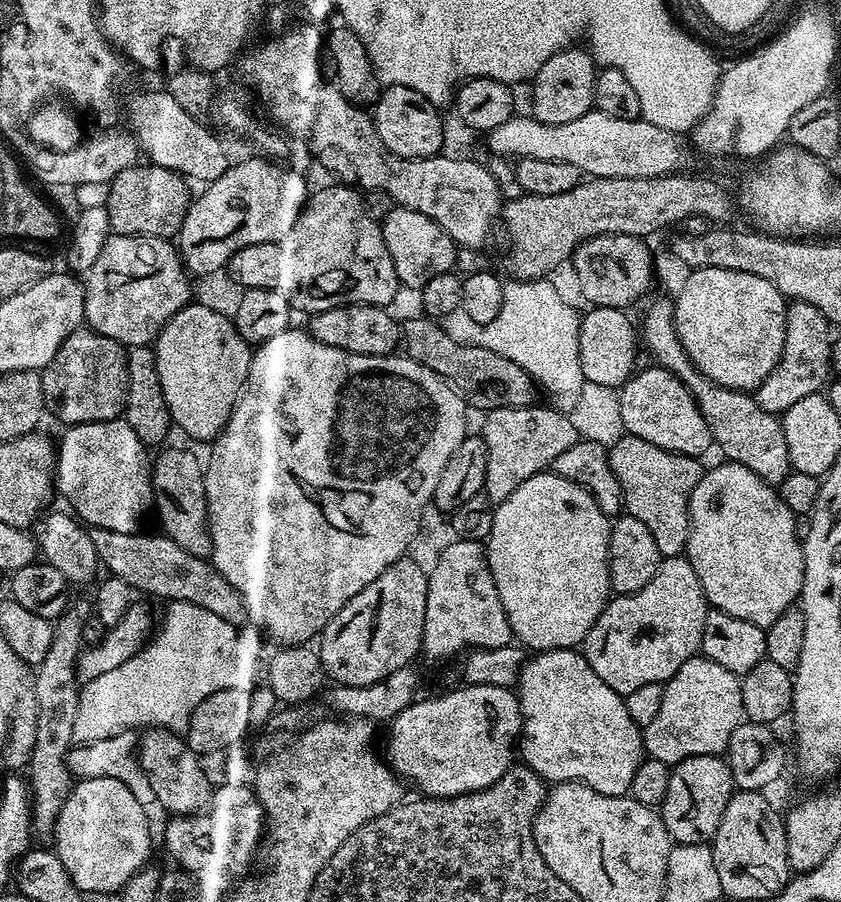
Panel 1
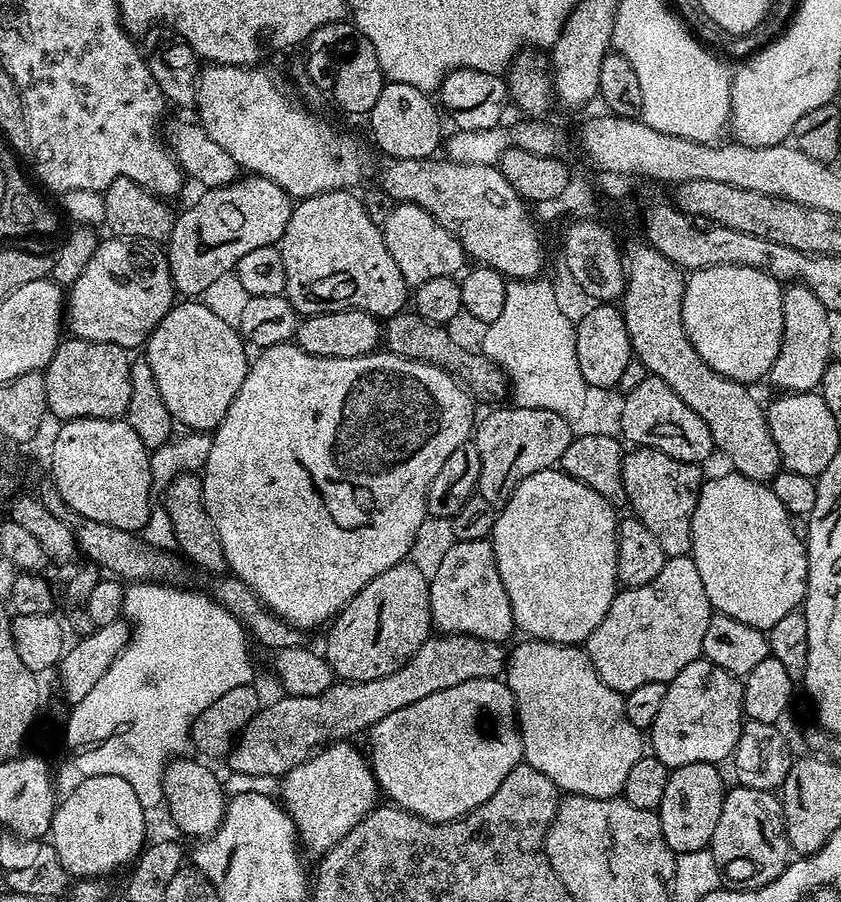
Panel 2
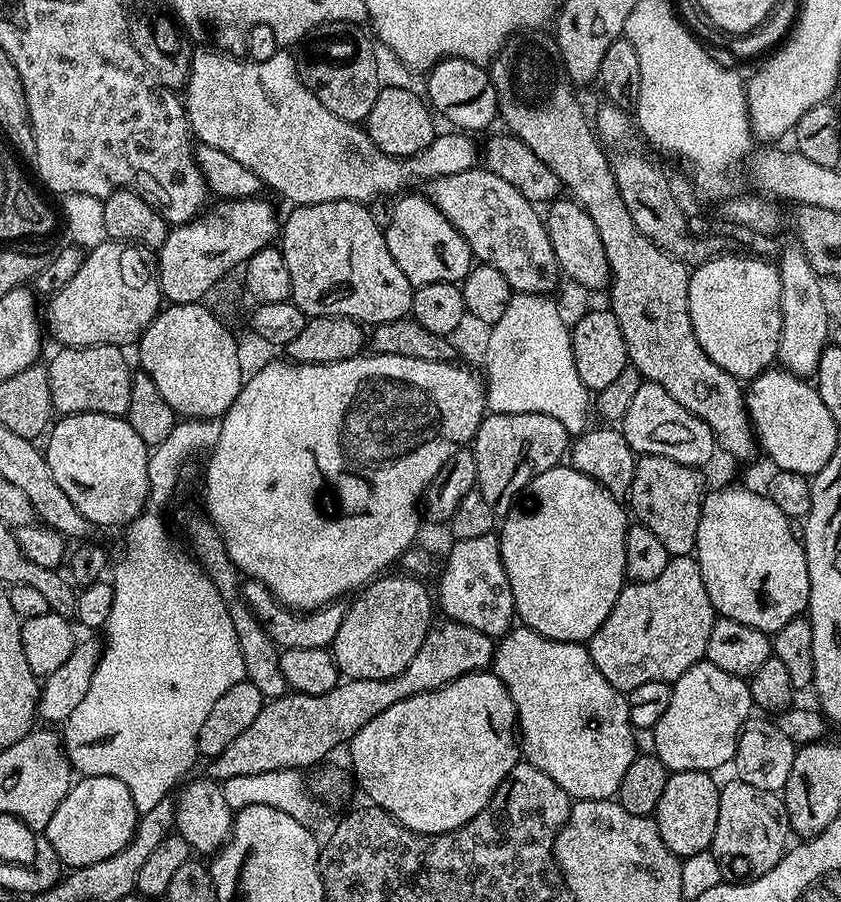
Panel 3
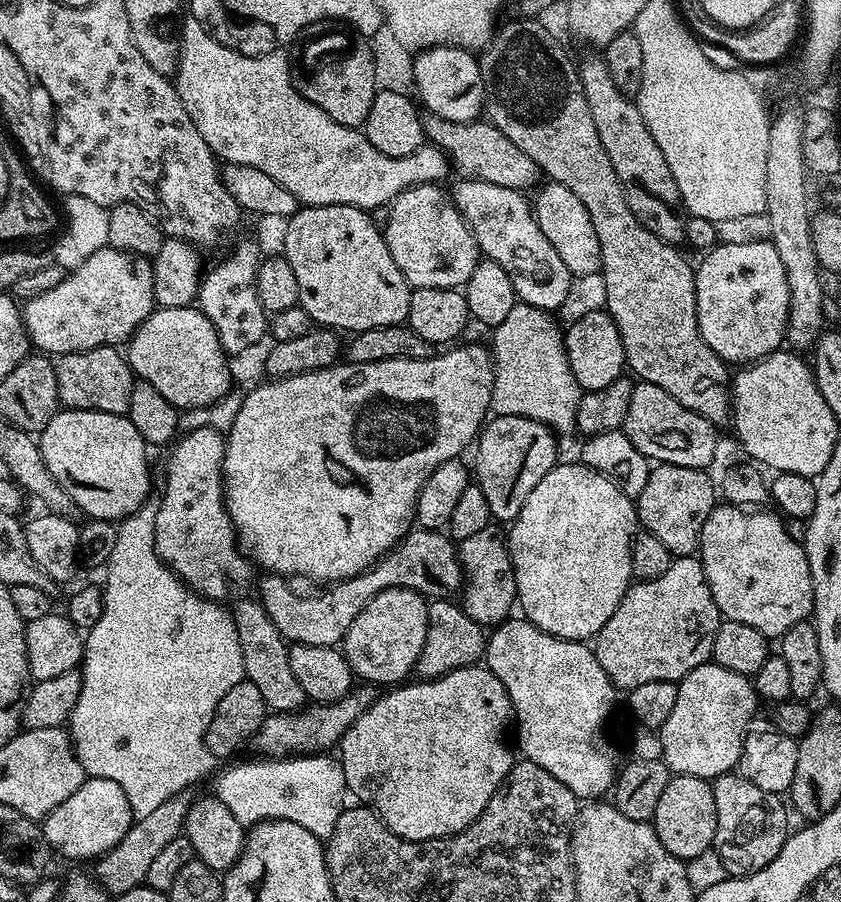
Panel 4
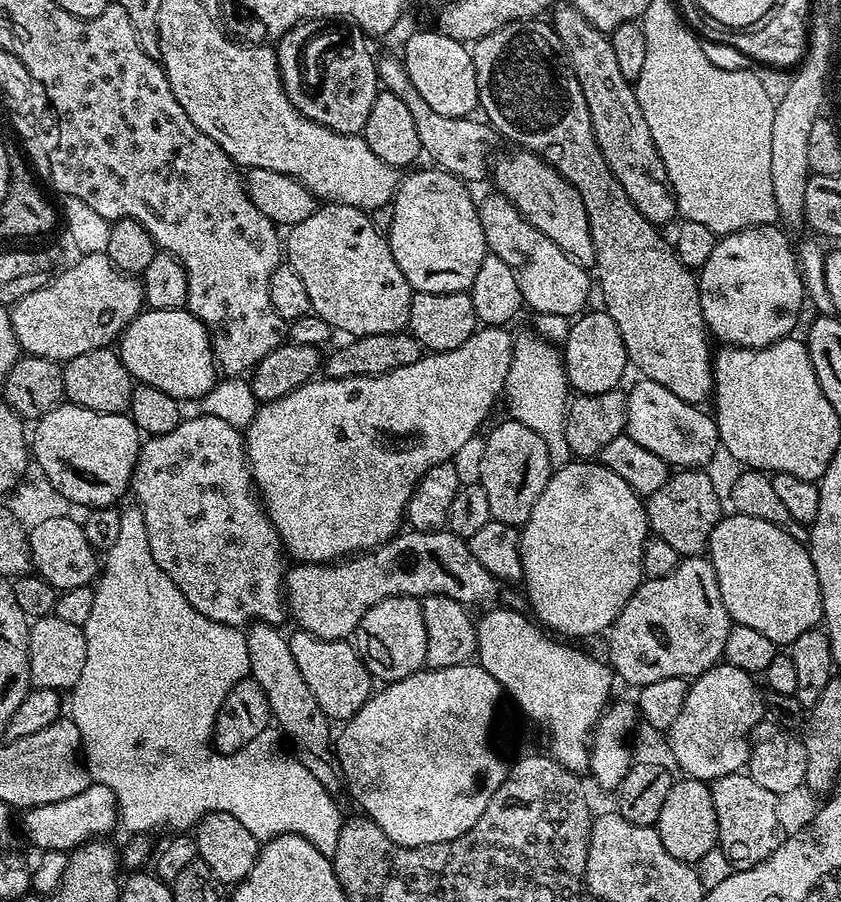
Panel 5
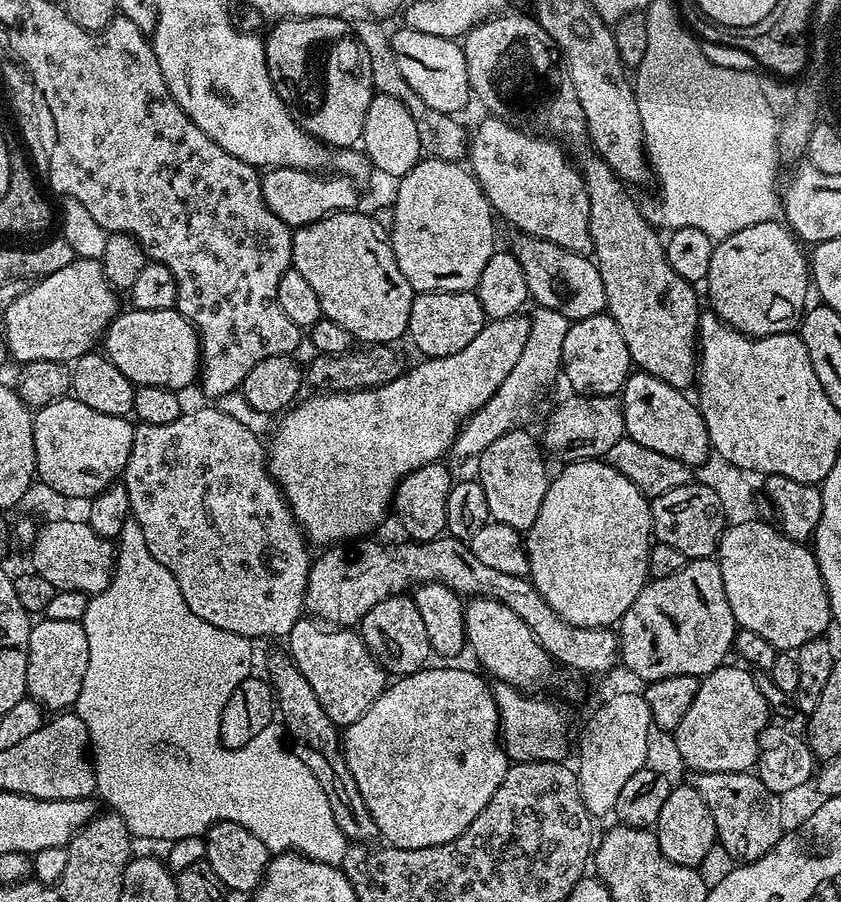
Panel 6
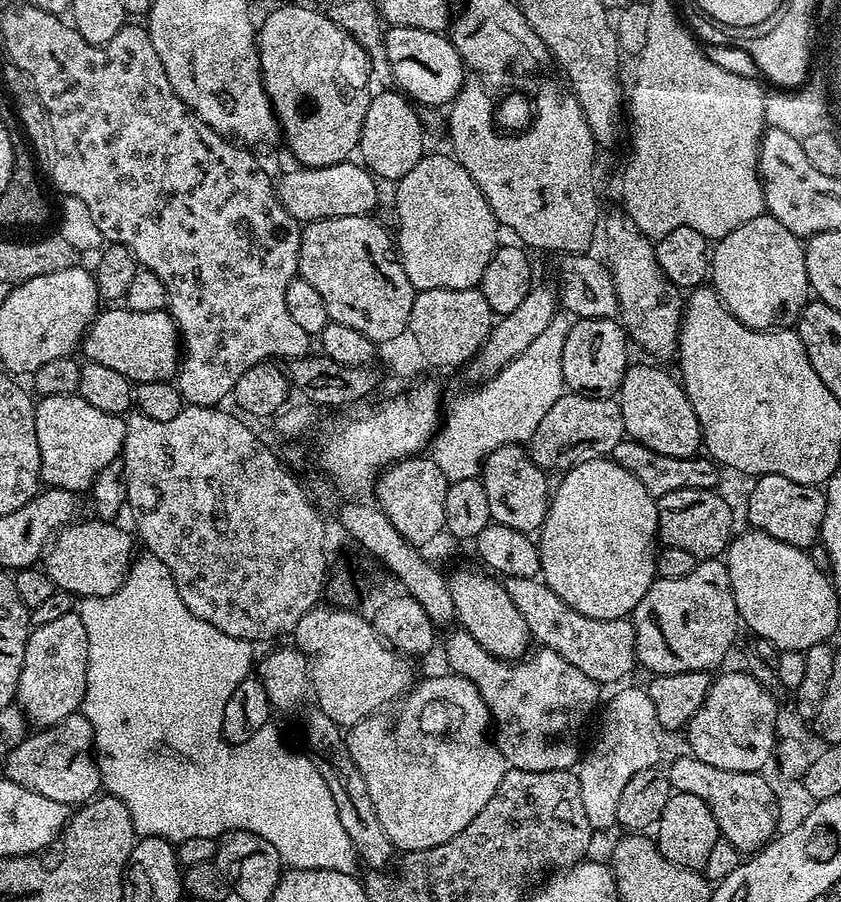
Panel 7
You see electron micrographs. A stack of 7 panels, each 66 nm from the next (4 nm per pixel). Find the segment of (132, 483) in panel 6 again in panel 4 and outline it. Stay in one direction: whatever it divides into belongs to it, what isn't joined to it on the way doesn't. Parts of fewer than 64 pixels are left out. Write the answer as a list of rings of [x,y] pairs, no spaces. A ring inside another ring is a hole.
[[[202,428],[194,429],[192,431],[185,431],[182,438],[177,439],[175,443],[167,449],[168,461],[164,464],[164,493],[158,498],[157,503],[157,518],[154,520],[154,546],[158,558],[163,564],[174,573],[179,580],[184,581],[189,588],[194,592],[199,592],[201,596],[214,600],[217,602],[223,601],[224,595],[228,592],[228,587],[231,584],[244,584],[252,576],[253,565],[250,563],[249,557],[238,547],[236,538],[236,528],[232,524],[230,514],[224,505],[224,441],[226,439],[225,433],[220,432],[216,428]]]

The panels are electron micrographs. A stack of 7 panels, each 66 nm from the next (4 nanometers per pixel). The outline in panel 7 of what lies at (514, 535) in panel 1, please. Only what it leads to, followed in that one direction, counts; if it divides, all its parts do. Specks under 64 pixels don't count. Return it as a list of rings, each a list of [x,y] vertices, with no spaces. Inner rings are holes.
[[[611,458],[582,461],[559,478],[560,485],[557,488],[555,485],[551,493],[548,513],[538,533],[540,576],[566,606],[578,610],[578,614],[586,614],[586,618],[622,620],[631,617],[646,590],[650,590],[652,581],[657,579],[657,497],[652,496],[630,470],[622,470]]]

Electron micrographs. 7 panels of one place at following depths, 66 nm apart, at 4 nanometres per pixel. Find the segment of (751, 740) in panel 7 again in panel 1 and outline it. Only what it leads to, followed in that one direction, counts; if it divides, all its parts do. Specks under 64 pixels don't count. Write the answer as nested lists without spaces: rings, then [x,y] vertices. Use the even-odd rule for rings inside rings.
[[[702,654],[691,656],[673,676],[664,684],[662,706],[654,722],[650,722],[642,730],[645,753],[651,759],[661,760],[670,766],[682,763],[686,758],[695,756],[720,756],[727,753],[733,740],[731,734],[744,720],[744,707],[742,706],[741,677],[735,676],[726,666],[718,666],[710,658]]]

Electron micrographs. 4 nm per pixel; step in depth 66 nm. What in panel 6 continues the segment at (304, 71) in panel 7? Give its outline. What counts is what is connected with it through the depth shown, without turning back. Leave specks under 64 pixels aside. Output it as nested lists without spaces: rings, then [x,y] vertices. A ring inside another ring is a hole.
[[[294,16],[275,21],[264,40],[266,66],[270,70],[272,85],[294,122],[302,131],[333,150],[356,148],[363,141],[366,110],[370,110],[374,95],[368,55],[346,21],[339,16]]]

